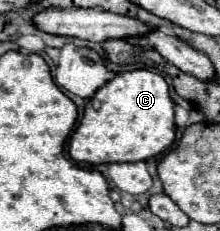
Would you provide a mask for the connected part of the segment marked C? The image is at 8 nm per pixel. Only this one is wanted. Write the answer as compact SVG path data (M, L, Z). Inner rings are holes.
M139 68L117 74L87 100L83 118L69 138L69 156L77 162L141 162L165 152L175 140L173 102L161 74Z

